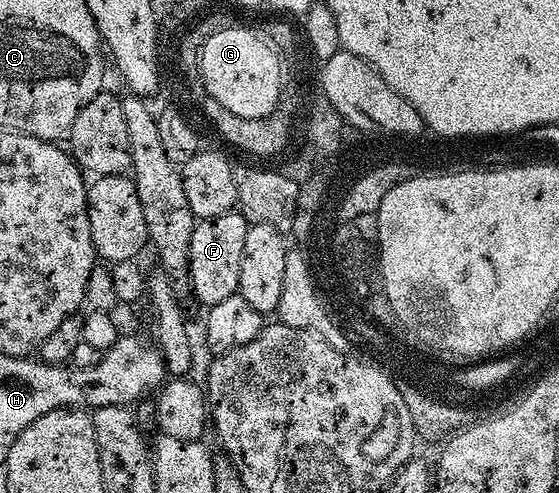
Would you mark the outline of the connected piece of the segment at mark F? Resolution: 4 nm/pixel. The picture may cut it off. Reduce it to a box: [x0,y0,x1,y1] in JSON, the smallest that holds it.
[189,211,249,307]

